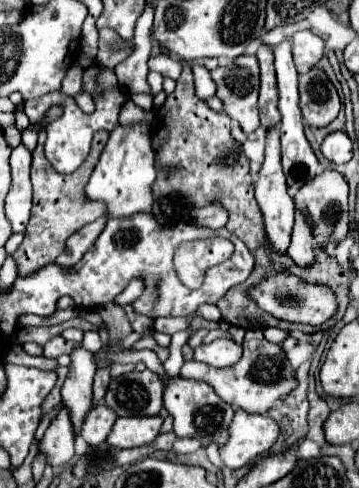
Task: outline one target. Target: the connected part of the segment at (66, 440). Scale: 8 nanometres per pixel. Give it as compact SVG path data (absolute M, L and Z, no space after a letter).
M61 408L59 416L47 428L39 444L39 452L45 454L47 464L51 468L63 466L71 460L75 452L75 432L73 432L73 426L71 426L71 420L65 408Z

